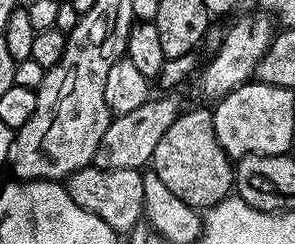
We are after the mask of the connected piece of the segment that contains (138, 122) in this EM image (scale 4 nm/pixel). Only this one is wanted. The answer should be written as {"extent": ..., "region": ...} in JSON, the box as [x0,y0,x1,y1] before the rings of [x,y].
{"extent":[92,95,182,171],"region":[[[176,95],[160,96],[164,97],[153,96],[146,103],[142,103],[142,107],[130,111],[127,115],[112,117],[98,143],[98,151],[94,151],[92,164],[110,171],[143,170],[151,162],[154,147],[158,147],[162,135],[166,135],[166,130],[170,128],[170,123],[174,123],[174,119],[178,119],[182,112]]]}

